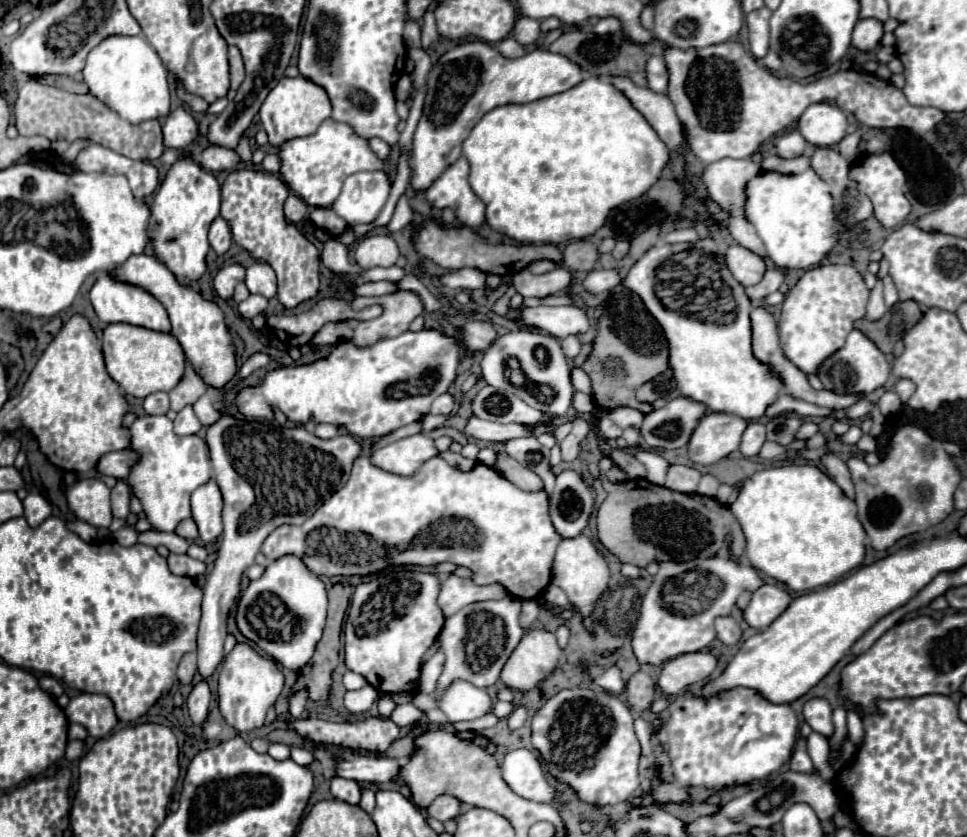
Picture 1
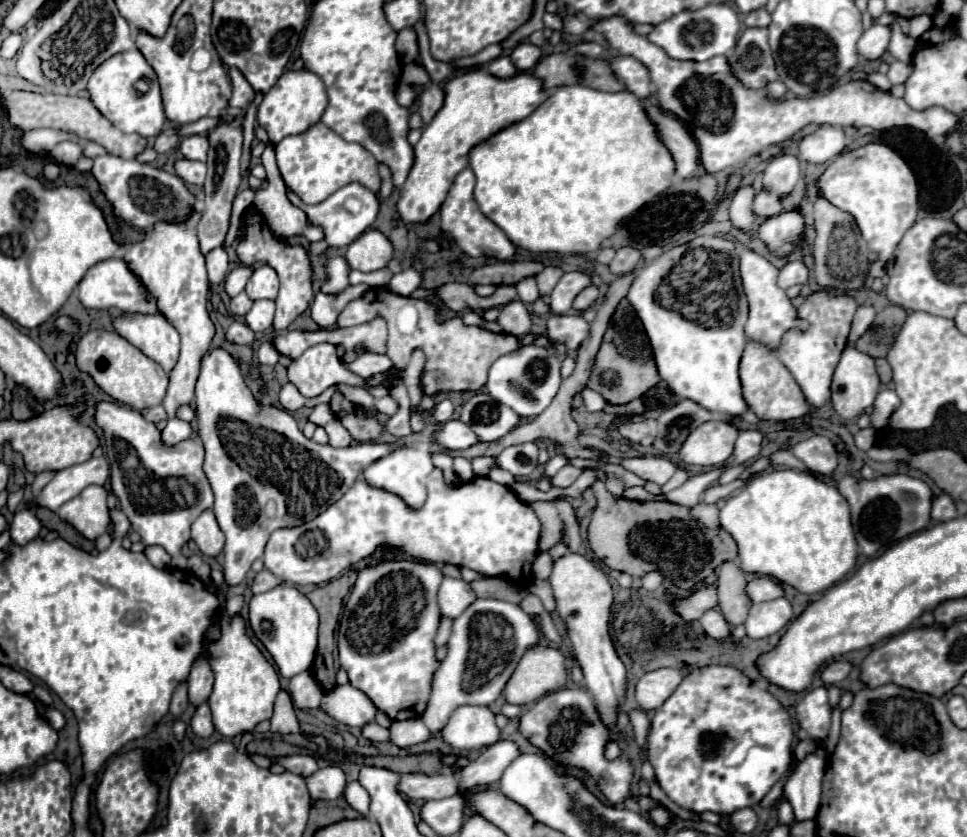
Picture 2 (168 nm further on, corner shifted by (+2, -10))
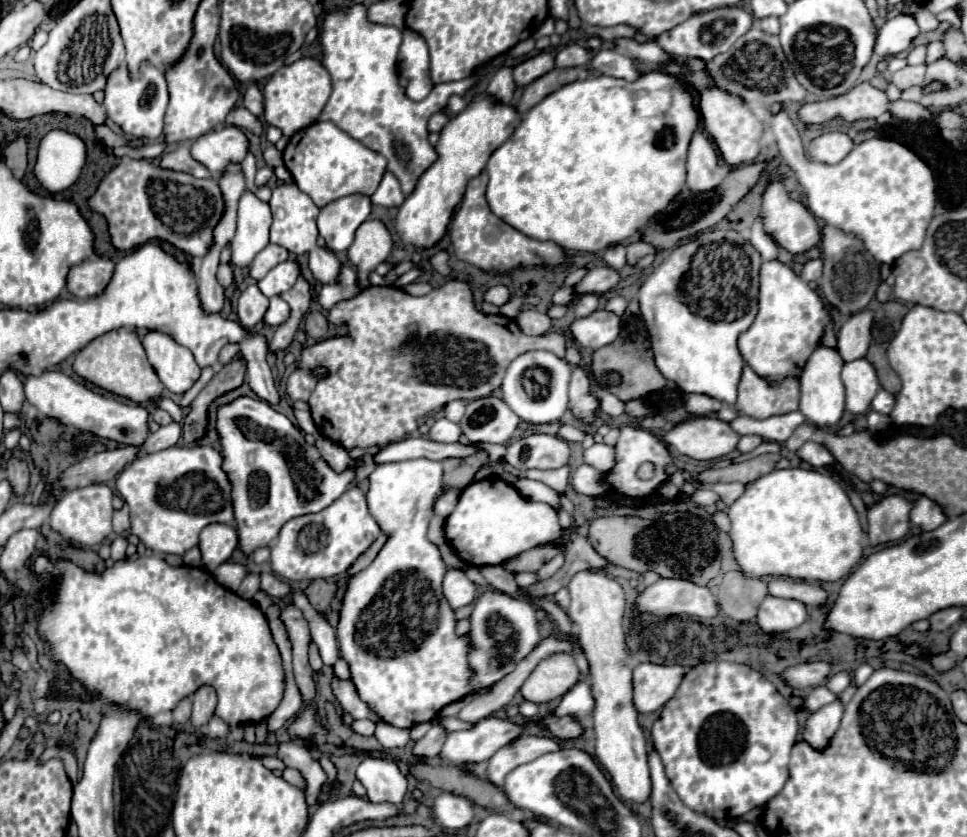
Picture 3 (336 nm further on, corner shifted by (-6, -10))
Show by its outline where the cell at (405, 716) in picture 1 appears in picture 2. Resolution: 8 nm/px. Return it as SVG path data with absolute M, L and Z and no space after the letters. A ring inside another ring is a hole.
M371 722L369 726L363 728L363 736L369 738L369 740L373 740L373 742L385 742L385 740L391 738L389 728L383 728L383 726L375 724L375 722Z

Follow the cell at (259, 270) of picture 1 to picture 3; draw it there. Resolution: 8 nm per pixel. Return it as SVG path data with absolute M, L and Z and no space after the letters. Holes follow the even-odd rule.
M285 260L281 264L277 264L273 270L269 270L269 274L259 280L259 288L265 296L277 296L281 292L287 292L299 278L301 274L301 266L297 260Z

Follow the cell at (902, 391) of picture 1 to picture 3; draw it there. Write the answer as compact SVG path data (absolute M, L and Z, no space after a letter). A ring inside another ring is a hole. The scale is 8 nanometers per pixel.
M883 388L877 392L877 396L875 396L873 402L871 402L871 408L877 410L877 412L881 412L881 414L889 414L893 406L895 406L895 396L889 394L889 392L883 390Z

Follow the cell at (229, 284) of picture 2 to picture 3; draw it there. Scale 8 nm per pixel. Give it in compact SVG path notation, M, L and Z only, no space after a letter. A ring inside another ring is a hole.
M269 244L267 248L263 248L263 250L255 256L255 260L253 260L251 268L249 268L249 274L251 274L255 280L261 280L273 266L285 262L287 258L289 258L289 252L287 252L283 246Z

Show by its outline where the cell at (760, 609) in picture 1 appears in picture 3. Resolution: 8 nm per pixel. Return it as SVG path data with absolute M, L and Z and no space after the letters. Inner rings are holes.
M767 596L759 606L757 622L763 632L787 632L807 620L805 604L799 600L785 600Z

